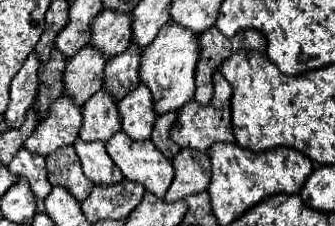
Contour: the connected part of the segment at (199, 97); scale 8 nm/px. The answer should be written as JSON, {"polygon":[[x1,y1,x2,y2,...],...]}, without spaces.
{"polygon":[[209,28,203,34,197,34,197,40,199,40,199,62,195,70,195,100,199,104,205,104,213,94,213,86,209,86,209,78,221,66,221,62,231,52,235,52,235,46,217,28]]}

